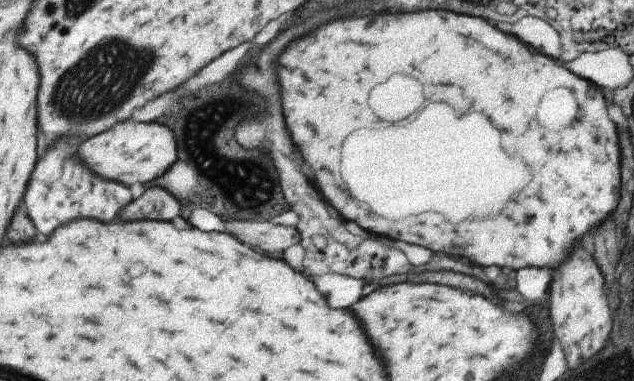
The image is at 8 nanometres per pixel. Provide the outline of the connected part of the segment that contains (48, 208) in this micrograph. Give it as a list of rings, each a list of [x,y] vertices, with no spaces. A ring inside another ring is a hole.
[[[71,137],[59,138],[55,146],[43,152],[39,156],[37,166],[31,174],[31,182],[25,190],[23,204],[33,220],[35,228],[43,234],[49,236],[55,228],[75,220],[75,218],[95,218],[103,222],[111,222],[117,218],[117,212],[131,202],[131,190],[119,182],[105,180],[95,174],[76,155],[79,142],[75,142]]]

